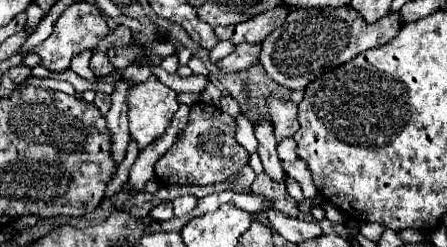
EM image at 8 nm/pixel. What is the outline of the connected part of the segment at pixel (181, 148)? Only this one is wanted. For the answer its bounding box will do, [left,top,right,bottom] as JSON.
[155,103,249,185]

